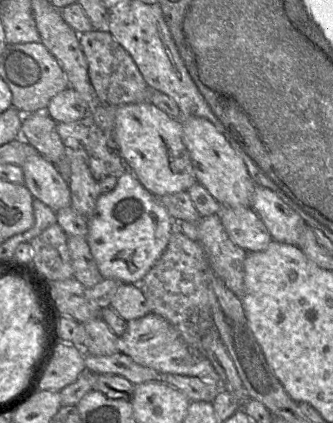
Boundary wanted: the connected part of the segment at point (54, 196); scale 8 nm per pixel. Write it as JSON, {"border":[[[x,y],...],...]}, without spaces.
{"border":[[[42,155],[29,157],[21,166],[24,185],[34,199],[42,201],[54,212],[71,205],[71,193],[56,166]]]}

